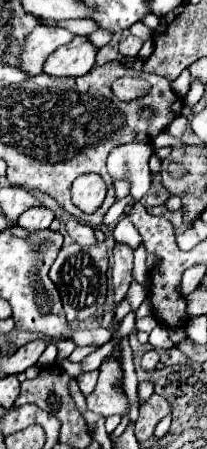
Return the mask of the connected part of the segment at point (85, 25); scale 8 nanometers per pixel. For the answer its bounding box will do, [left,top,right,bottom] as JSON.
[43,18,99,36]

